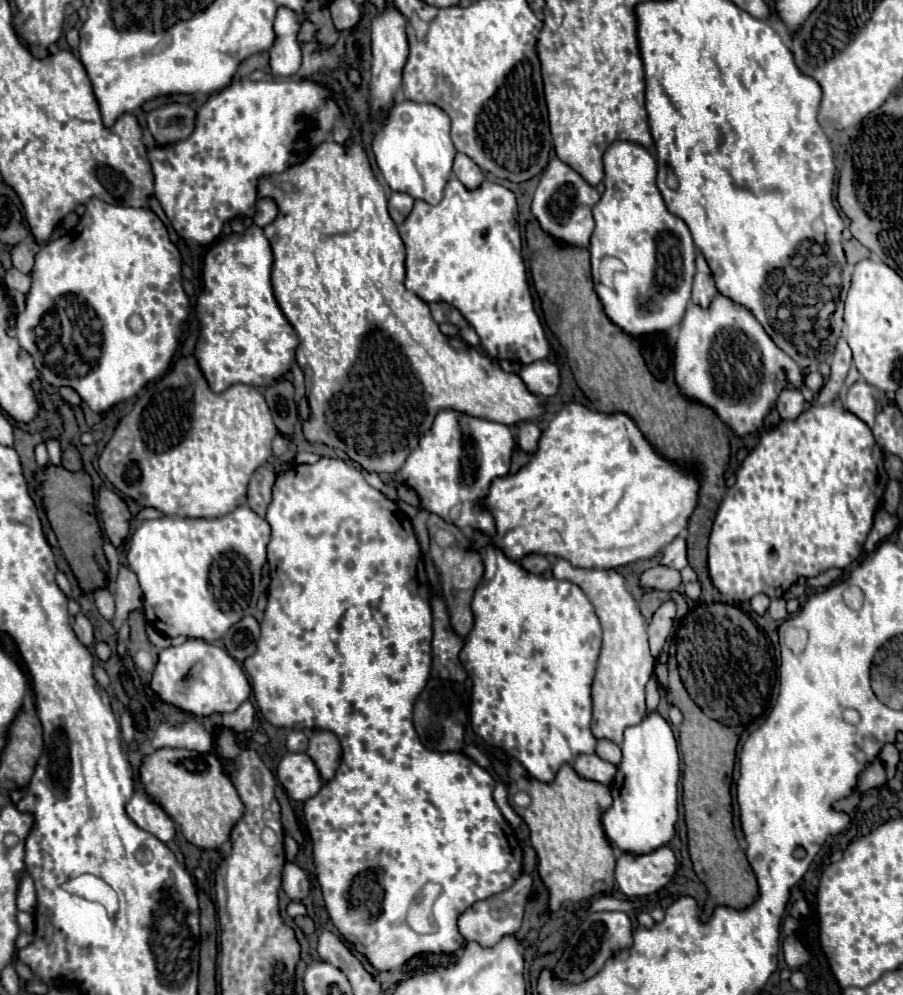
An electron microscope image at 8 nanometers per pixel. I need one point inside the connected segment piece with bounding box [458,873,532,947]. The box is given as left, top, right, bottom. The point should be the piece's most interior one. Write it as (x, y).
(486, 922)

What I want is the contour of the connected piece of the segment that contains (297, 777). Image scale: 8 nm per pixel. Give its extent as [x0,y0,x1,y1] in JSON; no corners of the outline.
[278,753,322,801]

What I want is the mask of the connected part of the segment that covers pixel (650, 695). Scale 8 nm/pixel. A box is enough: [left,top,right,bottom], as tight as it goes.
[646,677,660,715]

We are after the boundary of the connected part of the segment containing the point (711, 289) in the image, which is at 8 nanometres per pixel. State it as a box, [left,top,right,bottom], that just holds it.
[692,255,718,307]

